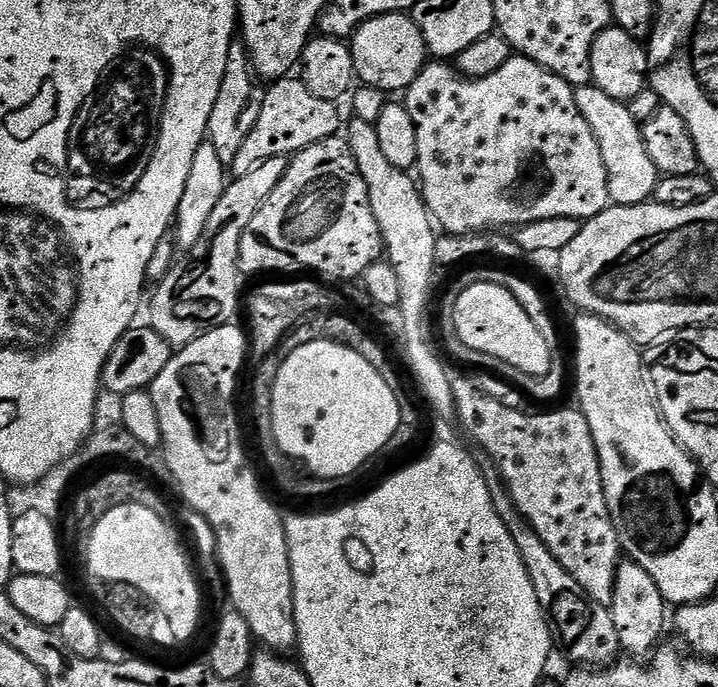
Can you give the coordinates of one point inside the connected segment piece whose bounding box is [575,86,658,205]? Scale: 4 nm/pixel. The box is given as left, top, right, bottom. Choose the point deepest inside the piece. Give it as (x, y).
(632, 176)

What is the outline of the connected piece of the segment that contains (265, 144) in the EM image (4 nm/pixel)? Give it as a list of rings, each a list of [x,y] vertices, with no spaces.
[[[292,79],[275,81],[265,91],[262,114],[258,114],[258,122],[254,122],[254,130],[250,130],[250,135],[246,137],[246,142],[242,142],[238,155],[230,165],[233,177],[250,174],[250,170],[266,162],[266,158],[278,158],[279,156],[291,158],[306,146],[314,142],[322,142],[341,131],[342,120],[340,124],[340,112],[336,109],[339,107],[333,101],[314,98],[314,94],[310,94],[303,79]]]

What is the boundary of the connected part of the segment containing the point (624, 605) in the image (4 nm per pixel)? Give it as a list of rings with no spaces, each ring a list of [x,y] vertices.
[[[627,558],[621,559],[619,566],[616,567],[614,598],[610,607],[614,618],[614,630],[618,630],[621,649],[625,653],[629,652],[632,655],[629,657],[632,658],[651,657],[652,653],[657,651],[661,643],[660,635],[664,632],[666,601],[658,590],[658,582],[654,582],[654,578],[650,578],[650,574],[642,570],[642,566]]]

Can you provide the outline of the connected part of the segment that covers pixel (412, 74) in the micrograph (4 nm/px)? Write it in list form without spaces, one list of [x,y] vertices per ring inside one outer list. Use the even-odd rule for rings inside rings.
[[[395,12],[366,21],[350,38],[356,79],[385,94],[403,93],[418,78],[426,63],[424,39],[411,15]]]

